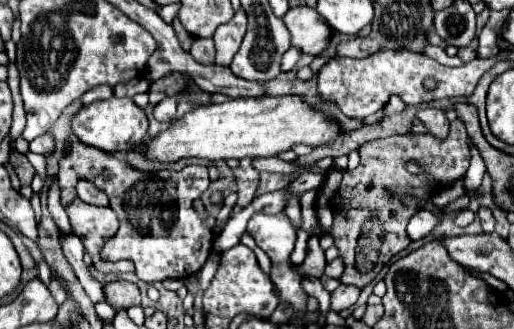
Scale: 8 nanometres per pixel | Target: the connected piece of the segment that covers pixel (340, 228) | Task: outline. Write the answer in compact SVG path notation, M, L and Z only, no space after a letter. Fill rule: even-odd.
M456 119L450 125L450 135L446 141L434 139L432 135L396 135L386 139L373 140L359 148L361 161L358 169L338 171L332 169L326 175L326 181L318 193L318 223L326 229L326 233L334 235L334 245L340 249L340 255L346 263L342 283L364 289L382 267L402 249L410 245L406 235L406 225L410 217L418 211L418 203L428 199L432 189L438 191L444 185L460 179L470 165L470 149L468 149L468 133L462 119ZM406 161L416 161L422 165L424 173L410 175L406 171ZM382 187L390 187L390 191L398 191L410 207L398 207L394 199L386 199L386 191ZM358 239L362 239L362 271L354 267L354 251L358 251Z

